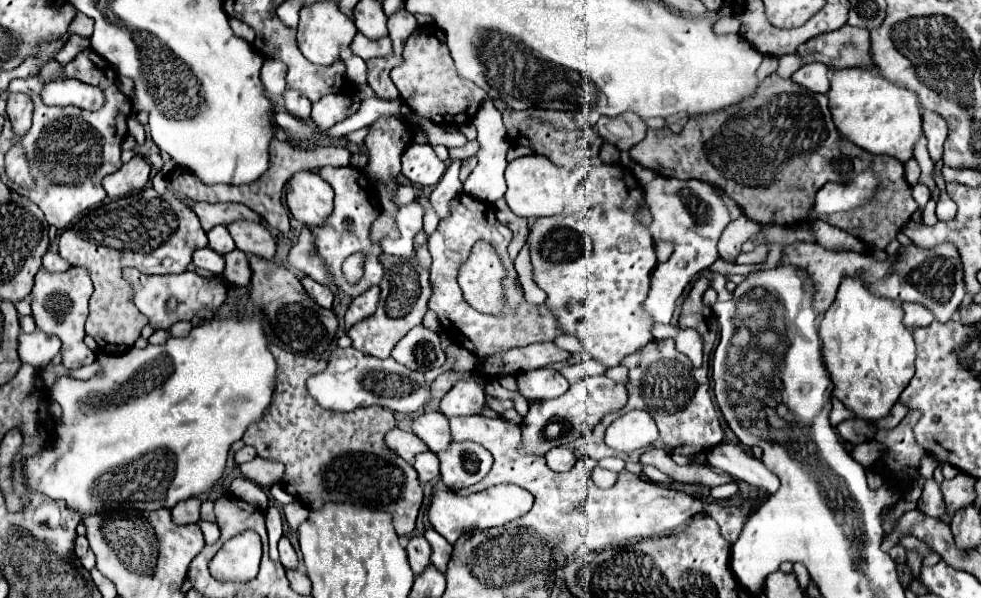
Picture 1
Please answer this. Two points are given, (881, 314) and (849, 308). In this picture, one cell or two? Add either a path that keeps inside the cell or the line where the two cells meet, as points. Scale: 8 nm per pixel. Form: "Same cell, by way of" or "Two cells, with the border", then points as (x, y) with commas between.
Same cell, by way of (865, 314)

